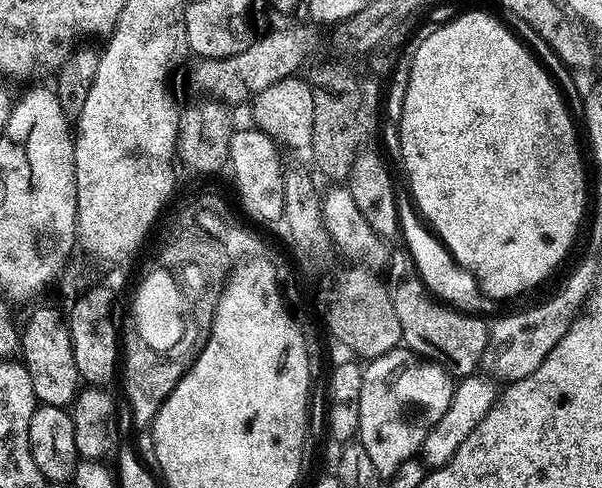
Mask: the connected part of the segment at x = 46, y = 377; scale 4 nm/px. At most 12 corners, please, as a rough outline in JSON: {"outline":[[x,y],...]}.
{"outline":[[57,308],[23,324],[20,359],[38,401],[69,408],[82,383]]}

